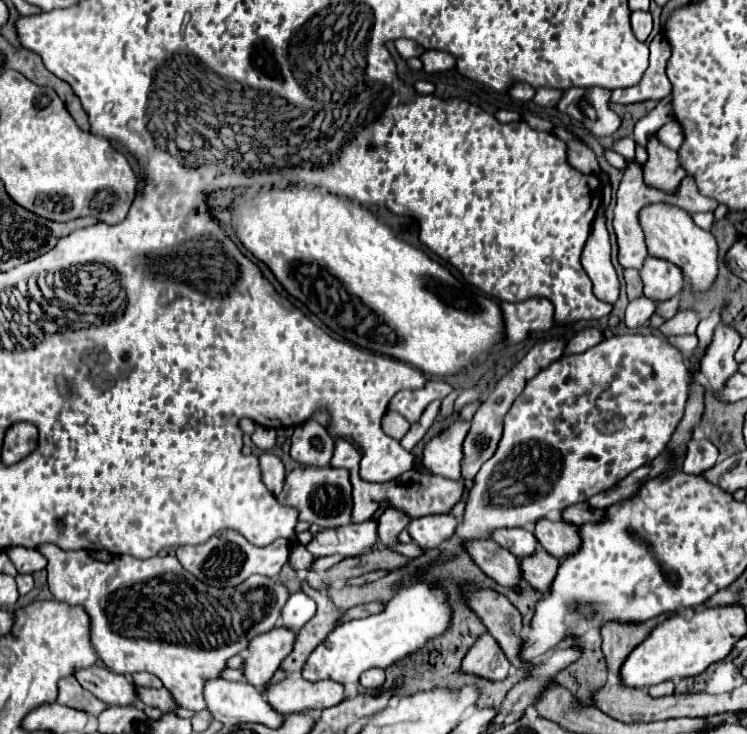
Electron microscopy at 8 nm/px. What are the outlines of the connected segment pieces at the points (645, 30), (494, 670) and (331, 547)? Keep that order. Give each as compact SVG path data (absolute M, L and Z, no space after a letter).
M634 11L630 15L630 23L632 23L632 31L634 31L636 39L646 41L652 31L652 15L648 11Z
M482 635L478 643L468 651L462 661L462 673L476 675L488 681L504 681L510 669L510 661L502 653L500 645L492 635Z
M368 519L364 523L350 523L344 527L322 529L312 537L306 549L314 557L326 557L334 553L342 557L356 557L372 551L378 543L380 543L378 521Z

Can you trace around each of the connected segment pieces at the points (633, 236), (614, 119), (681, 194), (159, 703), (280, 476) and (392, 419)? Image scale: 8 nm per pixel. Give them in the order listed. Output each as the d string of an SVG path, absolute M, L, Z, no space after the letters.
M632 163L628 167L628 171L624 173L622 177L622 183L620 183L620 189L618 189L618 195L616 195L616 209L614 209L614 231L616 231L616 237L618 237L618 261L624 269L628 267L634 267L634 269L640 269L644 259L648 257L648 251L646 251L646 243L644 243L644 235L642 235L642 229L638 227L638 211L642 205L648 205L648 203L656 203L656 201L664 201L666 199L666 193L658 191L658 189L652 189L652 187L646 187L644 181L642 181L642 167L638 163Z
M602 87L566 89L558 109L580 121L592 135L610 137L620 127L620 117L610 109L610 91Z
M690 175L684 177L684 181L678 187L676 205L684 207L684 211L688 211L692 215L698 211L714 211L718 207L718 203L714 199L708 199L708 197L698 193L698 187Z
M144 687L144 689L136 689L138 691L138 697L140 697L140 701L144 703L144 705L150 705L150 707L156 707L156 709L160 709L162 713L172 713L172 715L176 715L176 707L178 705L174 705L174 697L170 695L170 691L166 691L164 687L162 689L148 689L148 687Z
M268 453L260 455L260 475L264 485L272 491L272 493L280 493L282 485L284 485L284 465L280 461L268 461Z
M387 410L384 419L381 421L381 425L384 433L390 435L392 439L396 439L396 441L400 441L408 433L408 429L410 429L410 423L400 413L392 410Z

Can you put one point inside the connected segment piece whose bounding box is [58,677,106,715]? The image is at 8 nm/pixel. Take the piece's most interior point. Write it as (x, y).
(71, 693)

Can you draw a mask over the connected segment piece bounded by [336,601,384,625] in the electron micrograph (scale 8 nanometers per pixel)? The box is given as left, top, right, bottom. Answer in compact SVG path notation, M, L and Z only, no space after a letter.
M376 601L376 603L364 603L364 605L356 605L356 607L348 609L348 611L344 611L344 613L342 613L342 617L338 619L338 623L336 623L336 625L342 625L342 623L352 621L352 619L358 619L358 617L368 617L368 615L372 615L372 613L382 611L382 607L384 607L384 603L380 603L380 601Z

